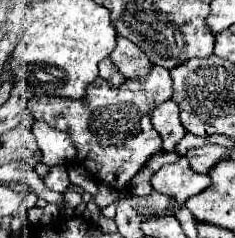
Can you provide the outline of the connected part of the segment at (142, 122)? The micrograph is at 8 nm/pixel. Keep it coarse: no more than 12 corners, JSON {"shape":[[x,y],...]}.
{"shape":[[169,70],[81,100],[31,98],[99,184],[127,192],[161,150],[151,124]]}

